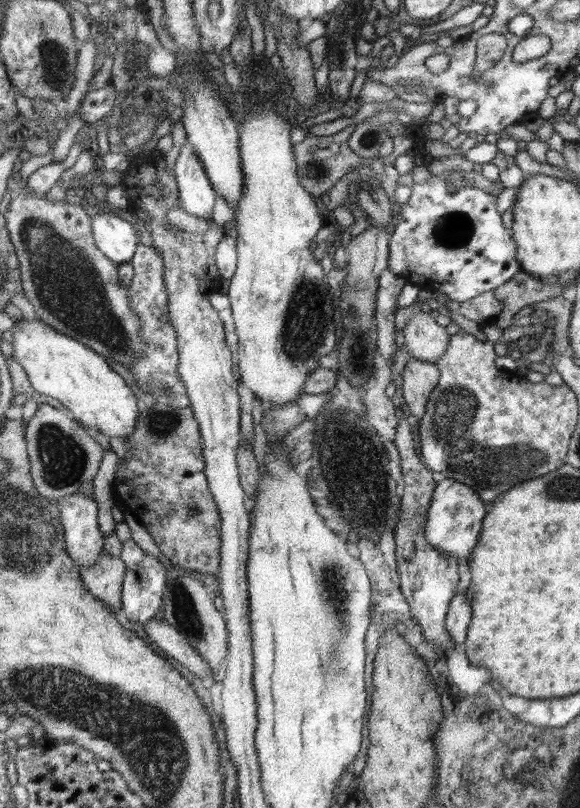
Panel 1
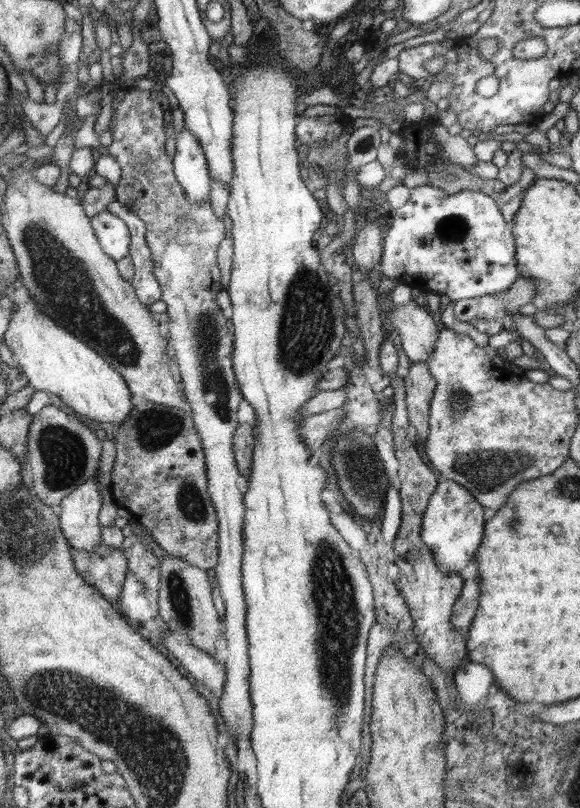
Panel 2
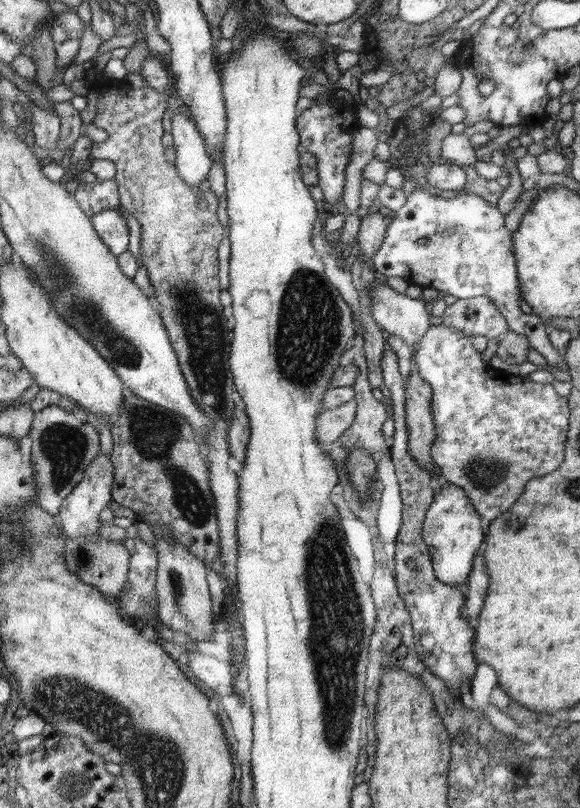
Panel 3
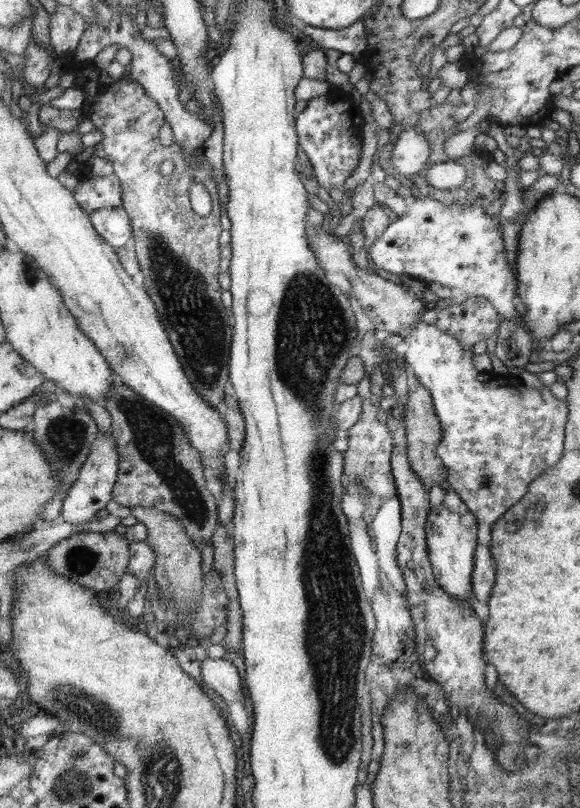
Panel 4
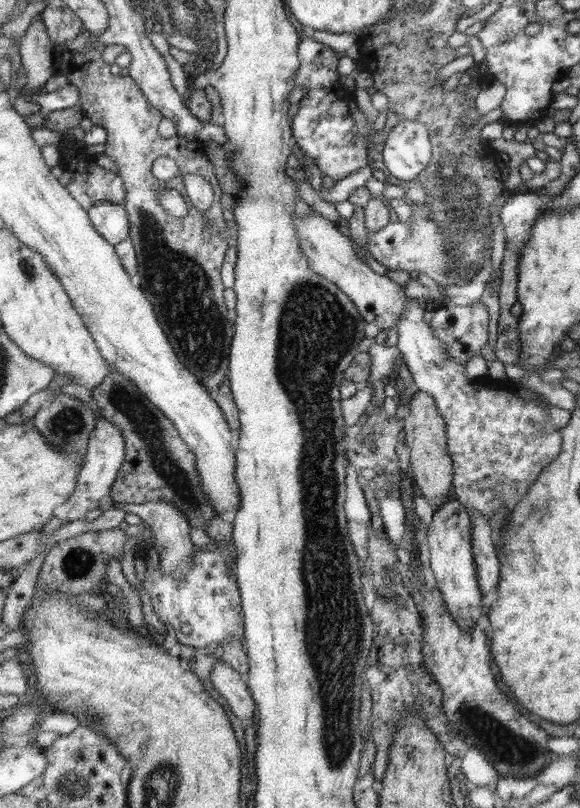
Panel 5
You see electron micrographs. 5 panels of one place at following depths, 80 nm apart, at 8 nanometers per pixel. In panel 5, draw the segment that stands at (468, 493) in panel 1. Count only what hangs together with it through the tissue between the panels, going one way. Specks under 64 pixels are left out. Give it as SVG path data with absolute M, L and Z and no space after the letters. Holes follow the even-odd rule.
M454 496L433 512L432 522L426 529L426 544L430 551L430 568L436 578L445 607L452 613L458 628L468 629L476 626L482 616L479 607L484 598L477 583L473 561L472 519L465 506Z

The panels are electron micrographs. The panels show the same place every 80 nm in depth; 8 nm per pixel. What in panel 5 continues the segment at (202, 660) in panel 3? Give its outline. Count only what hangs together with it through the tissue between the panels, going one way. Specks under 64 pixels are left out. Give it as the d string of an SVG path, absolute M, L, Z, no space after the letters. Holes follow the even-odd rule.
M224 661L216 662L210 674L210 682L232 708L232 713L243 721L243 724L249 725L251 718L253 724L257 722L256 703L252 700L247 682L242 680L240 672L236 672Z

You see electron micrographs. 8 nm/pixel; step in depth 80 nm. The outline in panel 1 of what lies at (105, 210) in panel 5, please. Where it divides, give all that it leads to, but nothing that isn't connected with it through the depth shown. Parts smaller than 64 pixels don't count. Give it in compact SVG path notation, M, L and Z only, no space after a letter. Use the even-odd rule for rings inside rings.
M114 213L98 214L91 220L95 243L114 264L131 262L139 238L134 226Z

